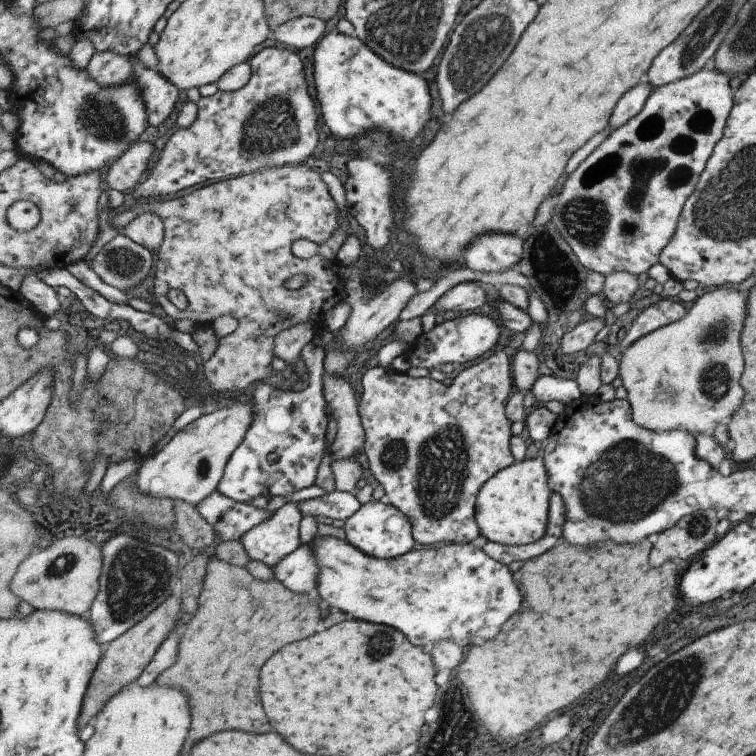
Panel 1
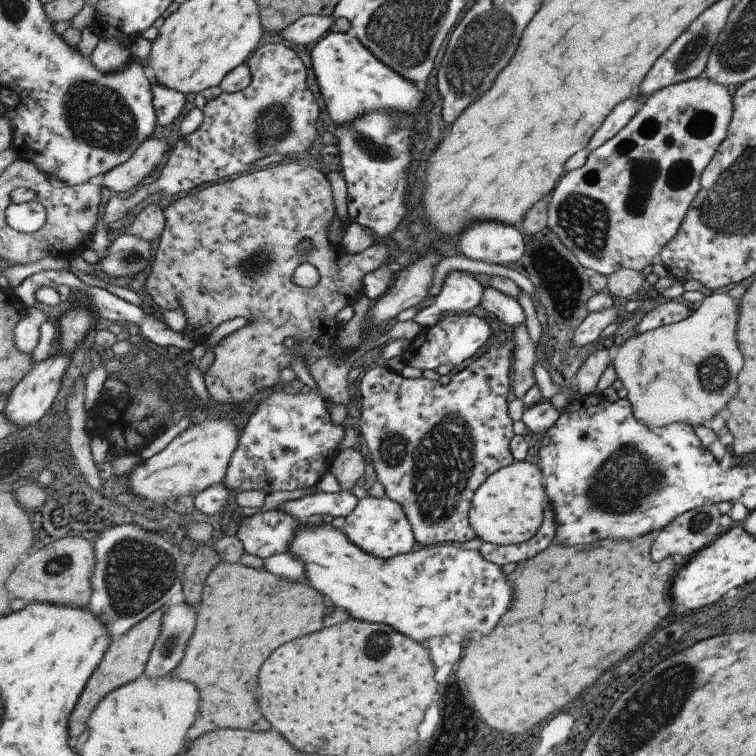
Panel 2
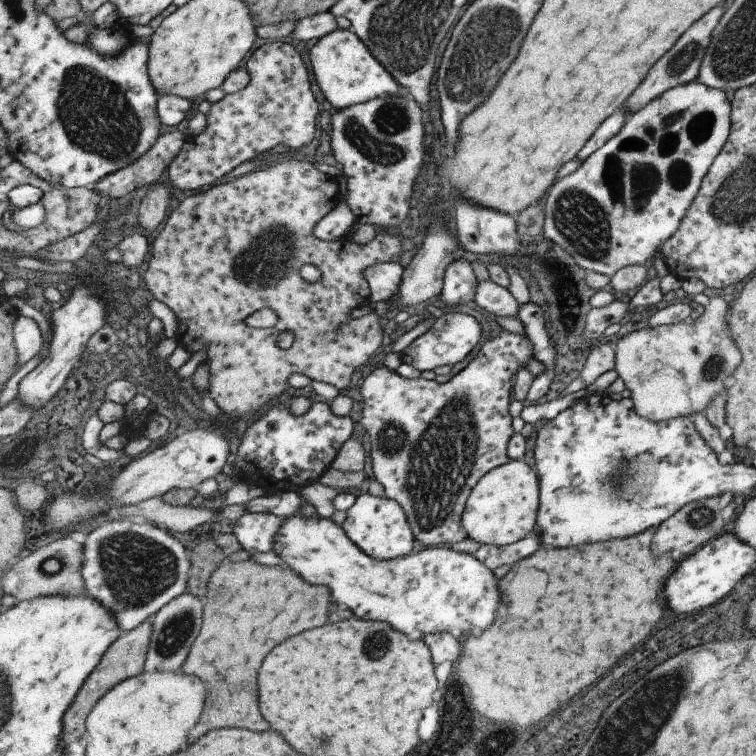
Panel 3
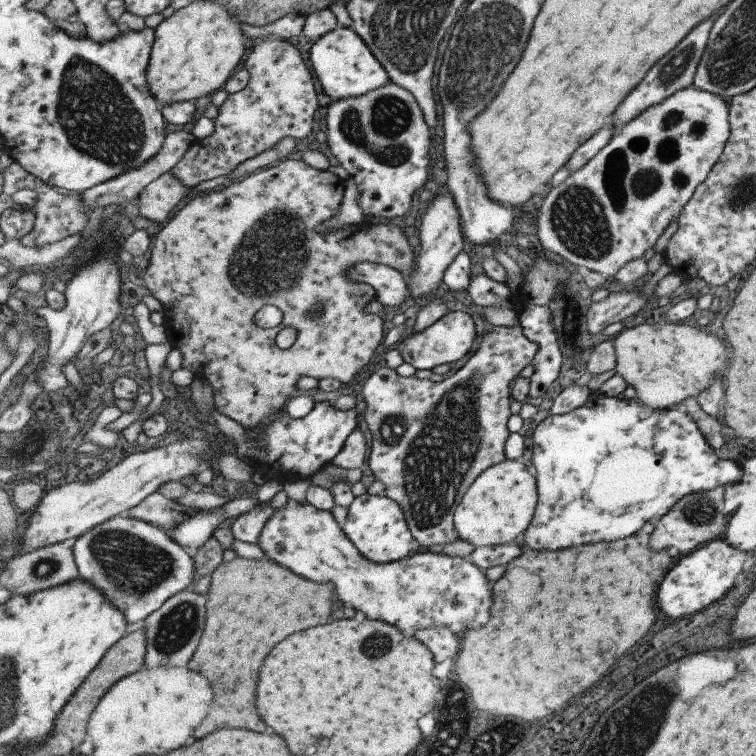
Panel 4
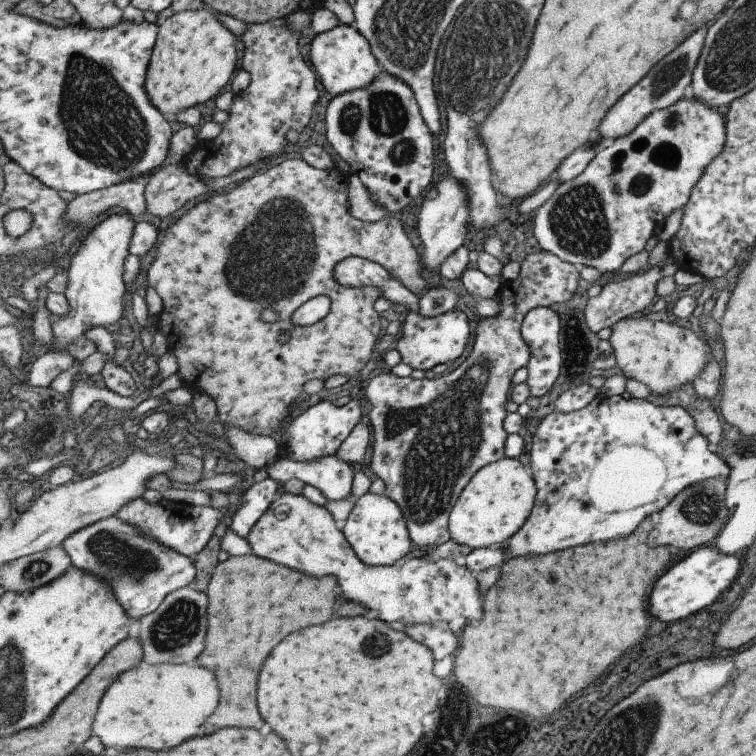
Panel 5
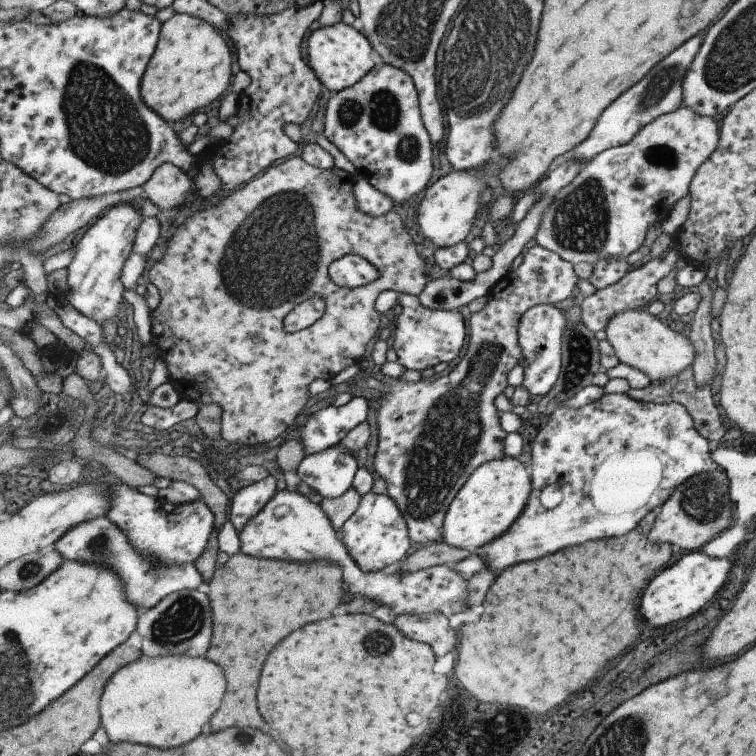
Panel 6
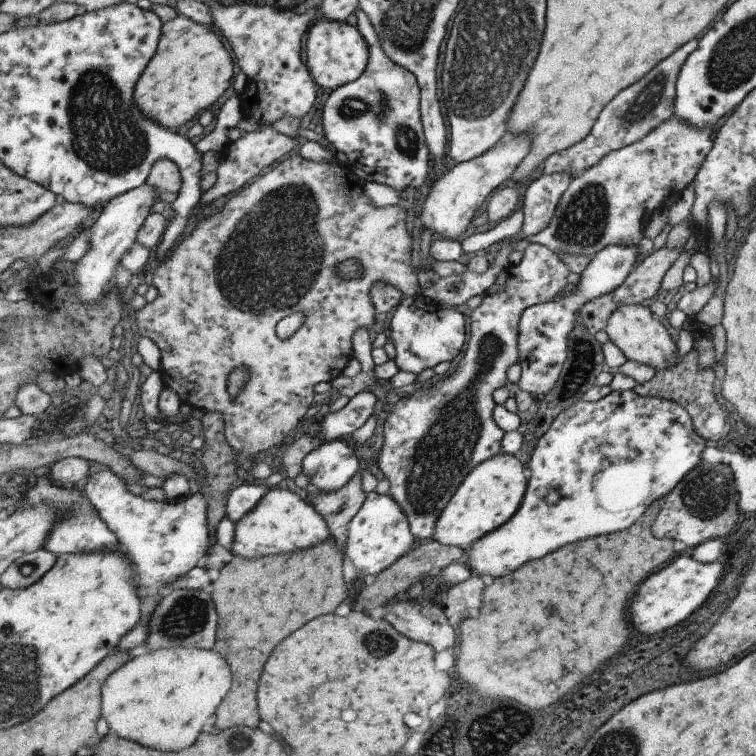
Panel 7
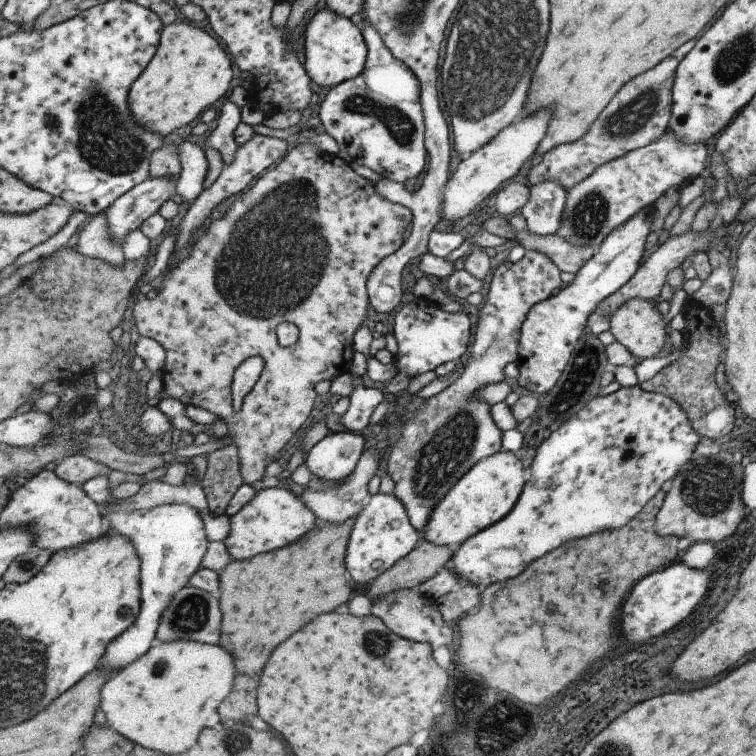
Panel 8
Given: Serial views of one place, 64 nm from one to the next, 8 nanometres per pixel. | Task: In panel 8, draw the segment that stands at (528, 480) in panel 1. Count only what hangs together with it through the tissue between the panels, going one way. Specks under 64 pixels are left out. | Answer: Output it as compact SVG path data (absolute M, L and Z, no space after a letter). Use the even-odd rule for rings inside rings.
M501 449L480 460L432 512L424 532L421 532L423 539L439 546L461 546L467 539L502 521L518 504L528 480L528 471L523 468L523 462L511 451Z

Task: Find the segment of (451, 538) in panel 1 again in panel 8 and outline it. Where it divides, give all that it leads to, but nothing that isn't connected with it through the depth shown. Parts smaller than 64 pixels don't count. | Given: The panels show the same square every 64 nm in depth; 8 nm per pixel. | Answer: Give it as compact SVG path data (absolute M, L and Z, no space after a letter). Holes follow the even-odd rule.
M526 251L525 255L520 261L517 261L516 263L511 262L509 259L503 259L499 258L495 267L495 270L493 272L493 275L490 278L490 288L489 292L485 293L485 301L481 304L479 307L479 321L477 324L477 330L475 335L475 342L471 345L471 359L469 360L469 363L467 367L465 368L462 375L455 380L452 384L450 384L445 390L440 392L439 394L427 399L423 400L423 405L419 406L415 409L413 412L413 417L410 419L407 419L402 423L401 426L401 438L393 445L390 446L390 449L388 450L387 455L387 472L393 478L393 481L395 482L395 489L393 491L393 494L395 496L399 497L399 500L403 502L403 504L406 506L406 509L408 510L408 514L410 516L410 521L414 524L415 528L419 530L419 532L424 532L424 528L426 527L426 524L428 523L428 520L430 519L430 516L432 515L432 512L439 507L440 502L447 496L447 493L465 476L465 473L472 467L475 466L480 460L483 460L484 458L487 458L488 456L491 456L492 454L498 453L501 449L503 449L502 440L504 435L504 430L501 430L497 423L495 422L495 419L492 415L492 406L489 403L484 403L483 401L479 401L476 398L476 392L486 384L489 383L498 383L501 381L507 380L506 376L506 366L513 361L518 360L519 358L519 349L520 349L520 338L522 337L522 326L524 325L524 322L527 320L528 314L531 312L531 309L534 308L535 305L538 304L538 302L544 301L546 298L555 296L562 288L565 287L565 283L563 282L563 278L561 278L561 269L553 264L551 262L550 258L543 253L540 253L539 251Z

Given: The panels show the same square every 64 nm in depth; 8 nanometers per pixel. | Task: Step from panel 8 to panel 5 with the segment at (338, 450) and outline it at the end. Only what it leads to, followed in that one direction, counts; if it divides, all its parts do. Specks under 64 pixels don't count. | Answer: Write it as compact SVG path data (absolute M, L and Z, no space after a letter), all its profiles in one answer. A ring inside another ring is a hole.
M337 455L325 456L311 462L278 460L265 468L269 478L281 484L296 478L306 485L319 488L329 500L345 500L353 492L355 466Z

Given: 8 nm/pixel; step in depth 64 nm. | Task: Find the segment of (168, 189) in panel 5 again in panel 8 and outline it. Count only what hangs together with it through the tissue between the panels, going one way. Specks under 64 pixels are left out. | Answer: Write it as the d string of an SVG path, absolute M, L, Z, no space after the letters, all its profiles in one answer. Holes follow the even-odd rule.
M176 132L168 134L162 145L155 149L151 155L150 176L179 178L182 162L180 159L180 147L185 143L183 136Z

